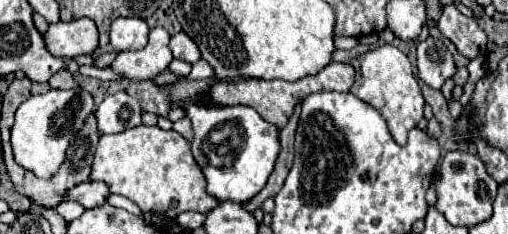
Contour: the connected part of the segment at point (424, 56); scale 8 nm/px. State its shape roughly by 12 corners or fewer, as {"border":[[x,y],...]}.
{"border":[[429,36],[417,44],[417,70],[439,90],[457,68],[447,46]]}

